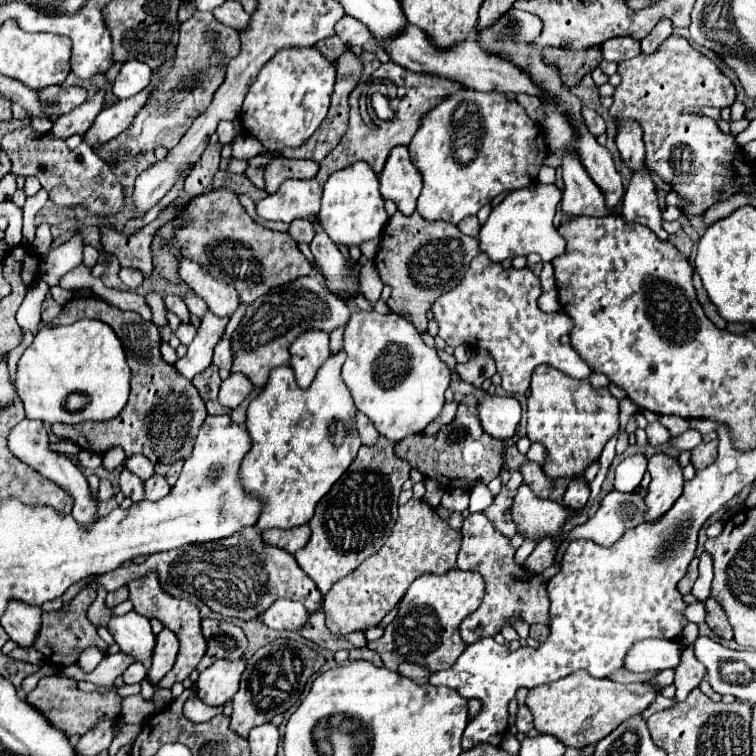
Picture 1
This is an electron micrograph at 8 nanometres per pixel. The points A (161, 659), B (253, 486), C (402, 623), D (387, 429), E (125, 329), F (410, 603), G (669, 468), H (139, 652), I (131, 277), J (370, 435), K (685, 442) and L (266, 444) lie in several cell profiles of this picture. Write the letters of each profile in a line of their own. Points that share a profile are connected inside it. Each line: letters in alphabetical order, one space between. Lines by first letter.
A
B L
C F
D
E
G
H
I
J
K

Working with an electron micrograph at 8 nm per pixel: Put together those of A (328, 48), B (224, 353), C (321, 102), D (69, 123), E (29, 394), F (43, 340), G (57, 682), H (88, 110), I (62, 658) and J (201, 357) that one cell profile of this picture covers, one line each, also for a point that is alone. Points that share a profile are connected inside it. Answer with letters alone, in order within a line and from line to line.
A
B
C
D H
E F
G
I
J

